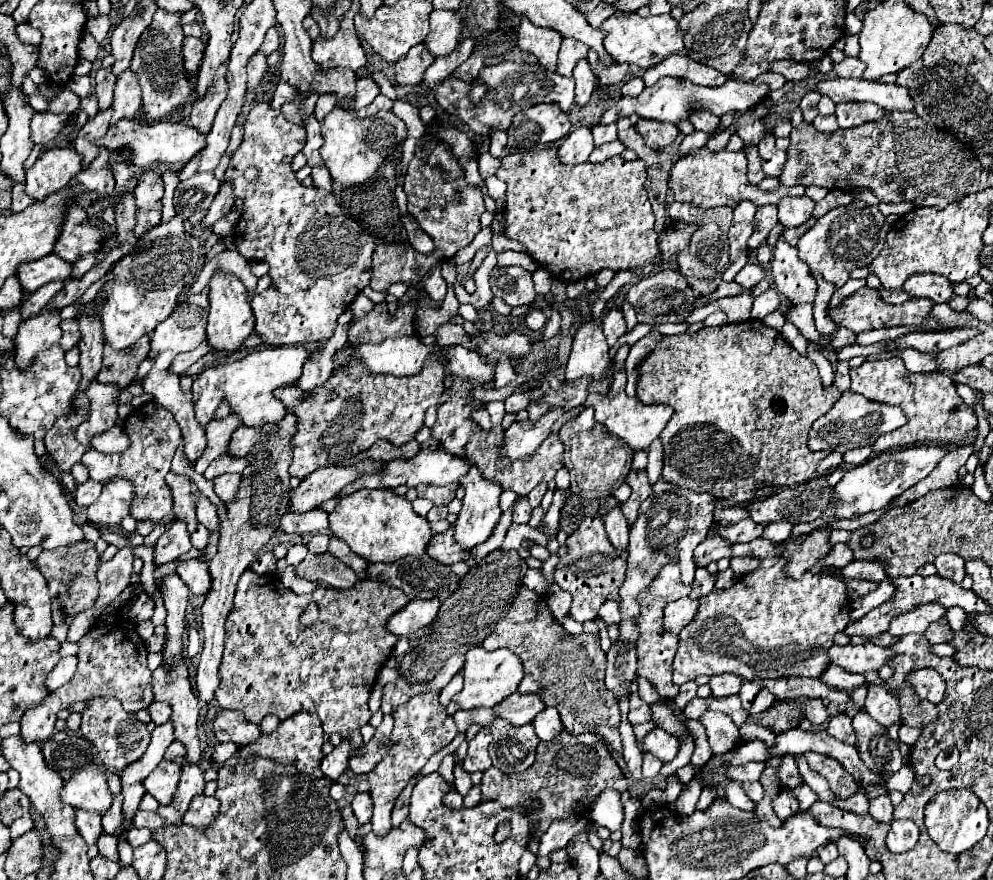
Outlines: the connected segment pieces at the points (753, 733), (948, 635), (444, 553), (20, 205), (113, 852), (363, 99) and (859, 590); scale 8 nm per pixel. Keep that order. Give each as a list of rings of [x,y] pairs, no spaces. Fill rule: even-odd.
[[[750,720],[750,722],[744,722],[744,724],[740,726],[740,738],[742,738],[742,742],[760,740],[760,742],[766,742],[766,746],[768,746],[768,742],[770,742],[770,746],[776,744],[774,734],[772,734],[770,730],[766,730],[766,728],[762,728],[760,724],[752,722],[752,720]]]
[[[942,616],[938,622],[930,624],[926,630],[926,638],[930,640],[930,644],[942,644],[942,642],[952,642],[952,628],[948,624],[948,618]]]
[[[450,526],[442,534],[434,534],[434,538],[430,540],[430,546],[426,546],[426,552],[442,564],[456,564],[470,558],[470,552],[454,544],[454,526]]]
[[[24,182],[16,184],[14,190],[12,190],[12,212],[22,212],[22,210],[26,210],[32,202],[34,202],[34,198],[30,198],[30,196],[24,192]]]
[[[102,834],[102,838],[98,838],[98,850],[102,856],[110,858],[110,860],[118,860],[118,838],[116,836],[110,836],[110,834]]]
[[[370,78],[358,80],[358,90],[360,90],[360,92],[358,92],[358,96],[356,96],[356,100],[354,100],[352,104],[340,102],[338,106],[344,108],[344,110],[358,110],[358,108],[370,104],[370,102],[380,94],[380,86],[378,86],[374,80],[370,80]]]
[[[844,580],[846,582],[846,590],[848,590],[848,598],[856,600],[868,592],[874,592],[878,588],[878,584],[874,582],[866,582],[866,580]]]

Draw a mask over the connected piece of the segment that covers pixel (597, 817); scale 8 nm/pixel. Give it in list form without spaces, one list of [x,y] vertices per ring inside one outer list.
[[[602,790],[602,794],[596,798],[590,810],[590,818],[598,826],[604,826],[610,832],[614,832],[620,830],[622,816],[624,816],[624,808],[620,802],[620,794],[616,790]]]

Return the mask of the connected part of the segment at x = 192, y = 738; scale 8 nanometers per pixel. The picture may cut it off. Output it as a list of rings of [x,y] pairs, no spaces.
[[[178,658],[178,662],[174,662],[174,666],[170,666],[170,672],[166,670],[166,666],[158,666],[154,670],[152,676],[152,686],[154,686],[154,700],[158,702],[170,702],[172,704],[172,722],[174,722],[174,734],[176,740],[186,744],[186,758],[190,762],[198,762],[200,760],[200,742],[198,742],[198,732],[196,732],[196,720],[198,720],[198,700],[194,696],[194,690],[190,686],[188,680],[188,666],[186,666],[186,658]]]

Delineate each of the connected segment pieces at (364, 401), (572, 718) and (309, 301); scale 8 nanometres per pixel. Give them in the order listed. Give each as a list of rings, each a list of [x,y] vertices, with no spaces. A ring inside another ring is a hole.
[[[438,356],[426,362],[416,376],[394,378],[392,374],[370,374],[370,370],[362,370],[360,362],[344,360],[324,386],[310,392],[310,398],[302,398],[298,386],[274,390],[284,406],[298,418],[298,430],[292,436],[294,454],[290,476],[304,480],[322,466],[338,466],[358,452],[368,450],[380,438],[390,440],[394,446],[410,442],[424,422],[424,412],[440,404],[440,396],[444,394],[444,366],[446,362]]]
[[[520,586],[510,612],[494,626],[488,638],[482,642],[486,650],[508,648],[520,656],[524,664],[524,680],[518,688],[520,694],[538,694],[546,706],[554,706],[560,716],[564,730],[570,734],[592,732],[622,754],[622,740],[618,726],[622,722],[618,698],[604,686],[606,654],[600,650],[600,638],[596,634],[568,634],[562,624],[552,616],[544,596]]]
[[[266,102],[256,104],[244,124],[244,140],[240,150],[232,156],[226,170],[226,180],[234,184],[234,194],[244,200],[244,212],[236,224],[234,242],[238,252],[250,262],[268,262],[272,286],[252,298],[252,310],[256,318],[256,334],[264,338],[268,346],[300,346],[328,340],[334,332],[336,318],[354,302],[354,298],[368,286],[372,274],[372,254],[376,248],[376,236],[366,232],[358,222],[348,220],[342,214],[342,206],[332,192],[318,190],[314,186],[304,188],[296,180],[292,170],[292,158],[302,152],[306,144],[306,130],[288,122],[280,110],[272,110]],[[256,168],[258,178],[254,182],[244,180],[244,170]]]

